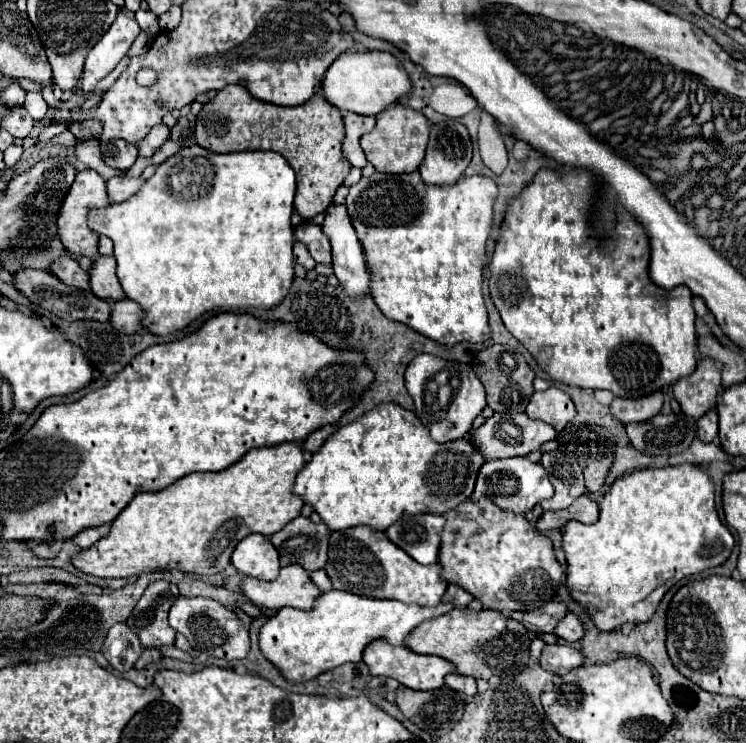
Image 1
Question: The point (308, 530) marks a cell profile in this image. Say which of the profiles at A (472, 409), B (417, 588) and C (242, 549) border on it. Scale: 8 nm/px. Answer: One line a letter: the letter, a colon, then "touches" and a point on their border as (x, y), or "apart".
A: apart
B: touches (328, 550)
C: touches (276, 549)

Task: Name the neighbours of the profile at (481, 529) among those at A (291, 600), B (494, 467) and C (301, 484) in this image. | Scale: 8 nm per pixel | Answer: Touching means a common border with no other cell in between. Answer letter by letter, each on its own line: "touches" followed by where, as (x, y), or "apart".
A: apart
B: touches (497, 505)
C: touches (457, 506)

